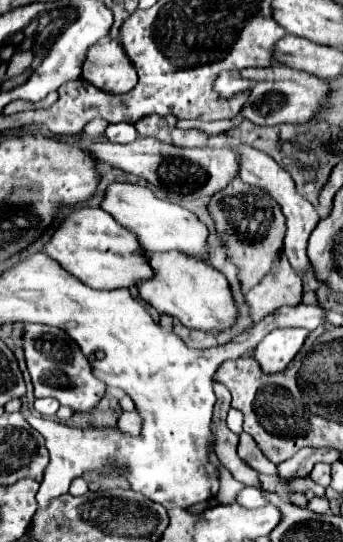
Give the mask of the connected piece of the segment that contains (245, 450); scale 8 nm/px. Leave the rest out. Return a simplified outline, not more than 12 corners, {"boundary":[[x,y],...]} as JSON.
{"boundary":[[241,433],[237,453],[257,473],[273,473],[249,433]]}

